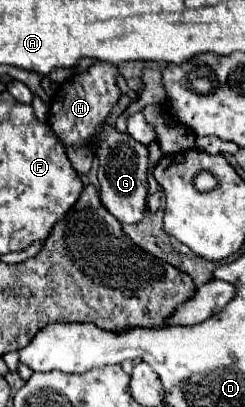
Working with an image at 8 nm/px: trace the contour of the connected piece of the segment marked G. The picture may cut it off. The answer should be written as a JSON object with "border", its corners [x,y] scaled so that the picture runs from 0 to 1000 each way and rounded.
{"border":[[[441,305],[416,310],[416,319],[376,339],[376,369],[392,369],[392,383],[408,393],[400,413],[400,442],[408,442],[408,491],[433,506],[433,516],[473,531],[490,545],[555,550],[580,541],[596,521],[596,423],[604,423],[604,364],[547,344],[514,324],[482,324],[473,314],[449,314]]]}

